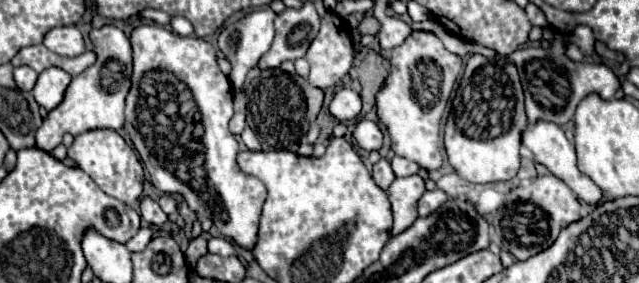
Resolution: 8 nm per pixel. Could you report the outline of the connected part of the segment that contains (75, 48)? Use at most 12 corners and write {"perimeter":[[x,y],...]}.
{"perimeter":[[75,25],[57,27],[43,45],[61,55],[77,57],[85,51]]}

